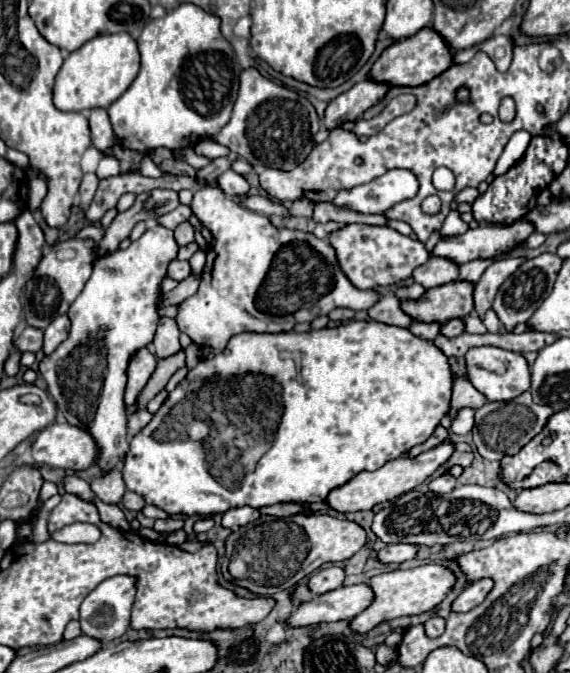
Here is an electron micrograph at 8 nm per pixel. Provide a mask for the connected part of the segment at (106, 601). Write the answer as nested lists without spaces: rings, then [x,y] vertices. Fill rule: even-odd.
[[[117,575],[111,579],[105,579],[101,585],[97,585],[81,603],[81,629],[89,637],[97,637],[103,643],[111,643],[115,637],[121,637],[129,627],[129,615],[135,601],[135,577],[129,575]]]

